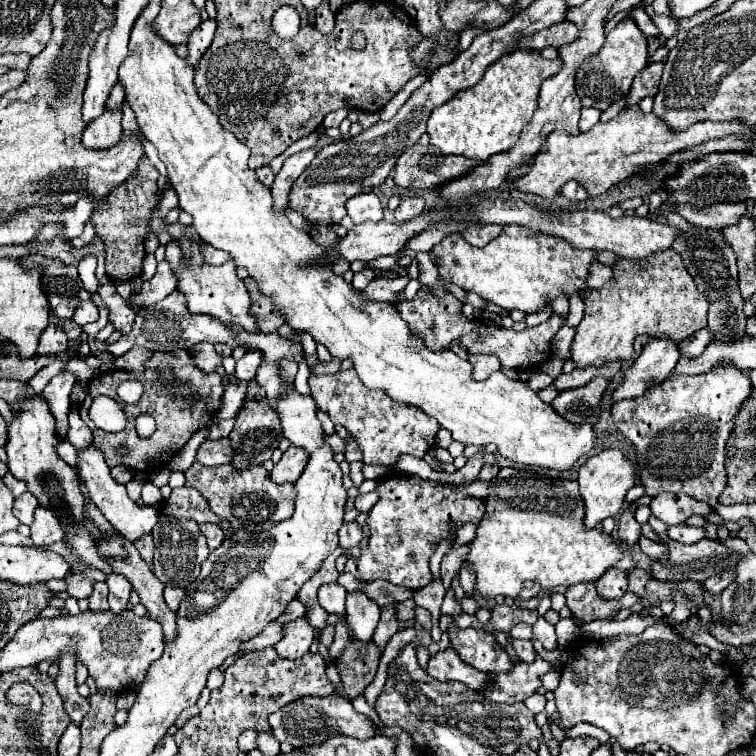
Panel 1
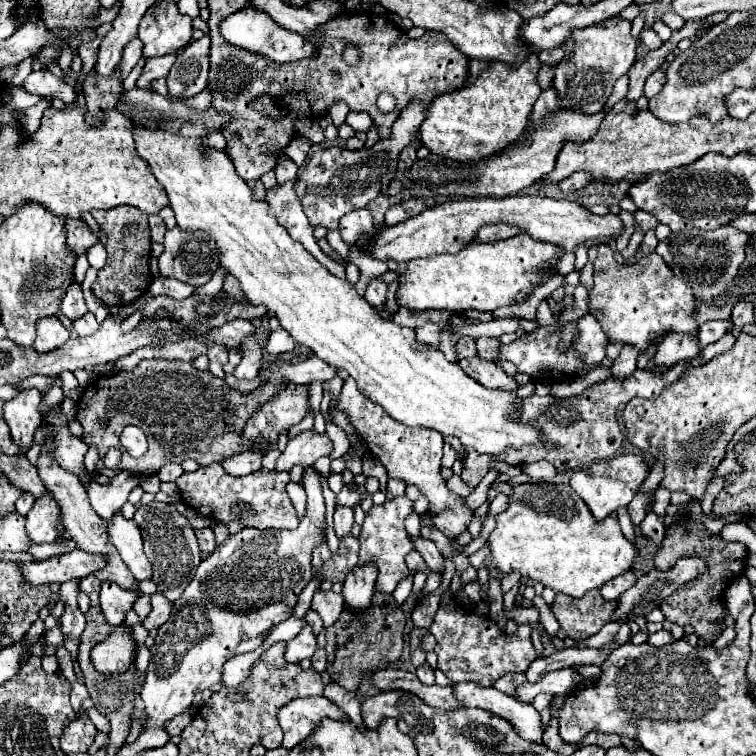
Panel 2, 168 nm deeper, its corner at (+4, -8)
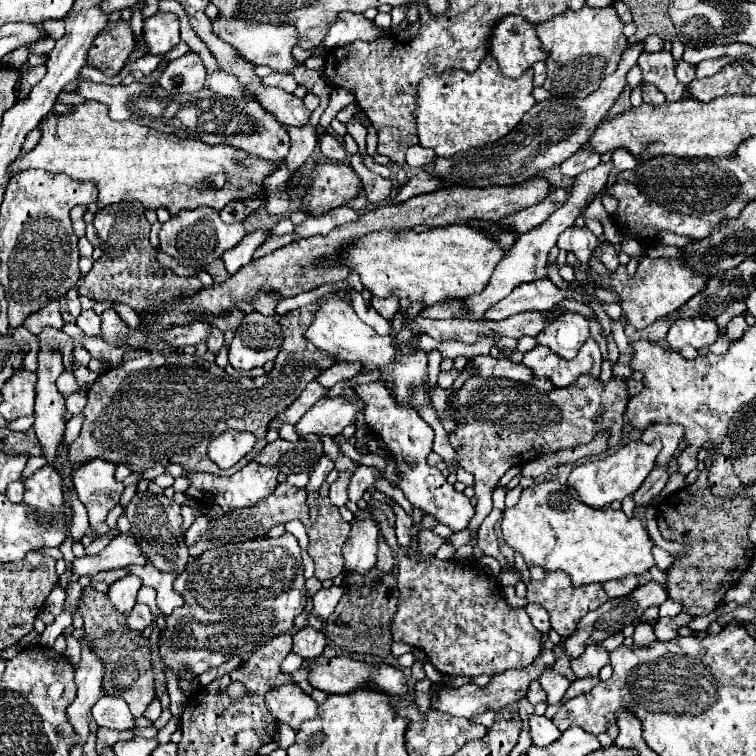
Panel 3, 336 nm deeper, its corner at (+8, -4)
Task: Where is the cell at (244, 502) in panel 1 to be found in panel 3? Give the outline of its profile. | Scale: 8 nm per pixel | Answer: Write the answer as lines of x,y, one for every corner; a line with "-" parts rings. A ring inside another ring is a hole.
250,462
246,464
240,472
236,472
230,478
220,478
214,474
200,474
200,472
186,472
184,476
190,478
190,488
186,490
186,494
190,498
194,498
196,502
214,502
220,504
224,508
224,512
230,510
238,510
238,508
246,508
246,506
254,506
258,500
270,496
278,484
276,476
278,470
272,466
262,466
258,462

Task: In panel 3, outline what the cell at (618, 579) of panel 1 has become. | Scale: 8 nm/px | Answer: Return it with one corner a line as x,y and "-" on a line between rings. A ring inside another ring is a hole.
626,576
624,580
610,580
608,584
604,584
604,590
610,598
628,596
634,588
638,588
638,576

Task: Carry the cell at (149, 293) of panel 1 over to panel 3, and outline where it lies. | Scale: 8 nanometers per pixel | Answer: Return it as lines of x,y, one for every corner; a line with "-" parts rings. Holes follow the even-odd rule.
200,206
192,210
182,210
178,214
172,214
166,224
162,224
160,230
160,246
162,252
170,254
176,260
192,260
198,266
206,266
212,260
220,258
226,250
234,248
242,238
244,238
244,226
240,222
234,224
224,224
220,220
218,210

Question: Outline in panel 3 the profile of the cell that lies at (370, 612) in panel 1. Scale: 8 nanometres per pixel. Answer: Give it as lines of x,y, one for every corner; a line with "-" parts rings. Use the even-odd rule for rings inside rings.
372,518
352,520
350,538
344,544
344,560
348,572
368,572
376,564
376,546
378,546
380,528

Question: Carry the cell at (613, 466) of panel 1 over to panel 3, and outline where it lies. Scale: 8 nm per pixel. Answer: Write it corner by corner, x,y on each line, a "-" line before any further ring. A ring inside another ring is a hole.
630,440
612,456
574,466
568,476
568,484
572,484
578,490
580,500
592,508
608,506
614,500
624,500
626,496
632,496
642,486
644,478
650,474
650,470
656,464
660,448
662,448
660,440
654,440
652,444
646,444
642,440

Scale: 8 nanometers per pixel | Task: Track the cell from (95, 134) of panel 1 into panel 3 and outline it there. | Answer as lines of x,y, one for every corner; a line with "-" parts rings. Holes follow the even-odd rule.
118,20
110,24
100,36
96,36
88,54
88,64
112,78
122,70
132,50
134,50
134,36
130,24

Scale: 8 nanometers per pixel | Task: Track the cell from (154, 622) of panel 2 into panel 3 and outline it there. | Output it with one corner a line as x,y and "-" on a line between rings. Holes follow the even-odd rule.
136,604
134,608
132,608
132,612
130,612
130,616
126,616
126,628
128,630
144,630
150,622
154,620
154,616
152,616
152,612
148,610
148,606
146,604

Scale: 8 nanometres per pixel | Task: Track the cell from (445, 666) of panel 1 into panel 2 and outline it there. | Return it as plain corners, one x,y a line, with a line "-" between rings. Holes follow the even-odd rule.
460,682
452,684
454,698
462,706
474,706
474,708
484,708
490,710
496,716
506,718
508,722
516,724
516,730
520,736
526,740
542,740
542,724
540,724
540,714
532,704
524,704
516,700
514,696
508,696
494,686
480,686
476,682

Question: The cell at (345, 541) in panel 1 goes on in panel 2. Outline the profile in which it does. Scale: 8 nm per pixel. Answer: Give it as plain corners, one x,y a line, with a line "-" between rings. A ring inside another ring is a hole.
336,508
334,512
334,532
338,540
344,540
354,526
354,510
352,508

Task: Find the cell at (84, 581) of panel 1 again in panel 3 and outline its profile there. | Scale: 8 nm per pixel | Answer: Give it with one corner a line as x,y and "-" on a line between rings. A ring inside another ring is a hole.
118,568
118,570
108,570
102,574
96,574
96,576
92,576
92,588
98,592
108,592
110,584
114,584
116,580
120,580
128,574
130,574
130,568

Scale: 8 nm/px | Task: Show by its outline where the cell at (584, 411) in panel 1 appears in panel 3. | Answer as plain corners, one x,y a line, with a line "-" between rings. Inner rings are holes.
474,376
466,380
450,400
450,406
458,414
458,424
456,430
448,434
448,442
456,450
458,466
476,478
474,490
478,506
470,528
478,530
482,520
490,514
492,492
512,466
522,466
550,452
588,444
602,428
610,430
608,448
618,448
624,436
622,416
626,402
626,384
622,378
612,378
602,386
600,380
592,380
592,376
580,376
576,384
554,388
548,394
530,384
506,378

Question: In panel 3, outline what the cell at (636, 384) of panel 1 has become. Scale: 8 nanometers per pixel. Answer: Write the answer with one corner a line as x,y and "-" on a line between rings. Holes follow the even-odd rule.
680,318
672,324
668,332
668,342
672,350
680,350
682,346
694,346
696,350
706,348
718,338
718,324
714,320
702,318

